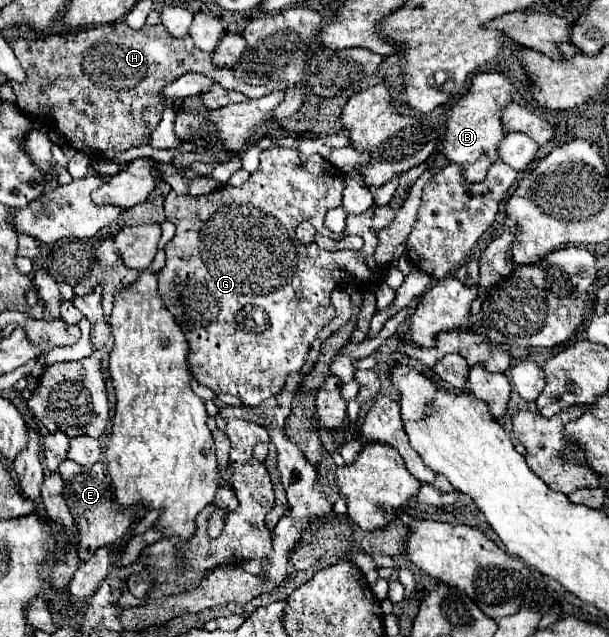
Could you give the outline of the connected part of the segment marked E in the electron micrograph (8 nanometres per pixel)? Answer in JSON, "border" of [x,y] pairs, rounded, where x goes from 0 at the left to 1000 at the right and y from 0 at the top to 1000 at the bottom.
{"border":[[[107,722],[97,732],[97,744],[107,757],[107,769],[103,769],[107,788],[117,797],[120,813],[130,823],[130,835],[133,835],[130,873],[133,873],[133,879],[146,879],[159,860],[179,857],[179,854],[199,848],[212,835],[212,829],[225,819],[225,813],[218,810],[218,801],[202,797],[195,788],[189,788],[182,750],[166,725],[143,735],[143,732],[123,728],[120,722]]]}

